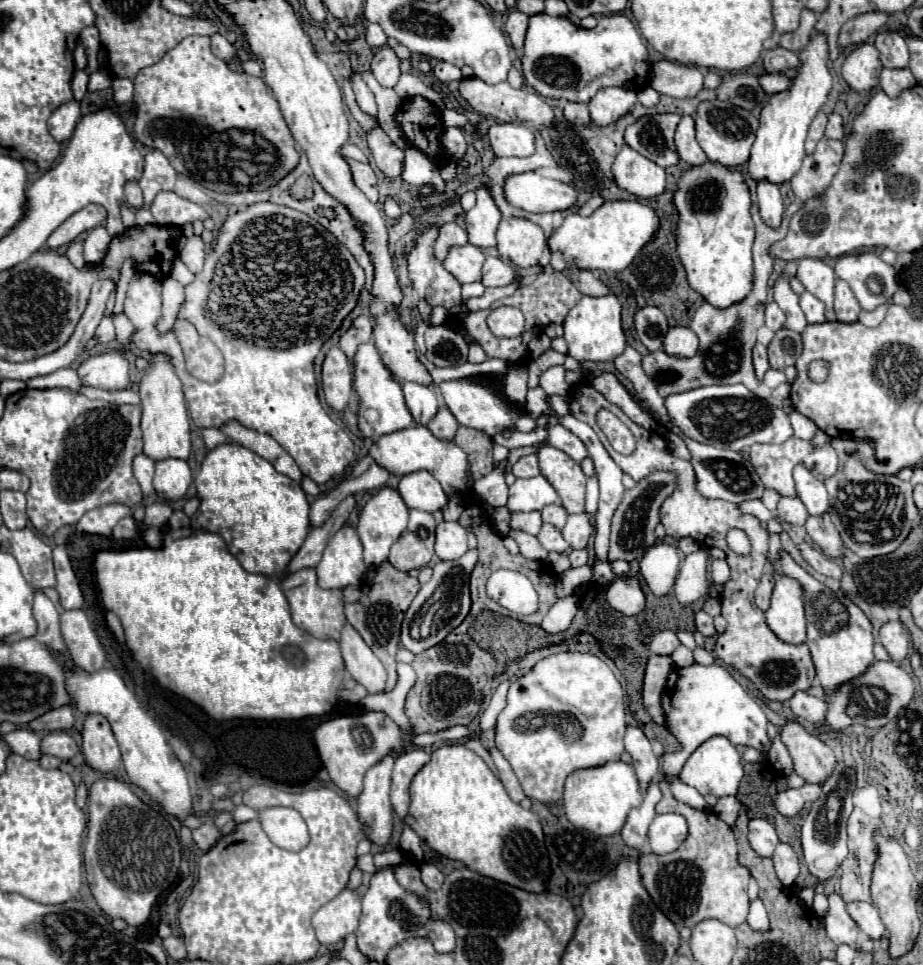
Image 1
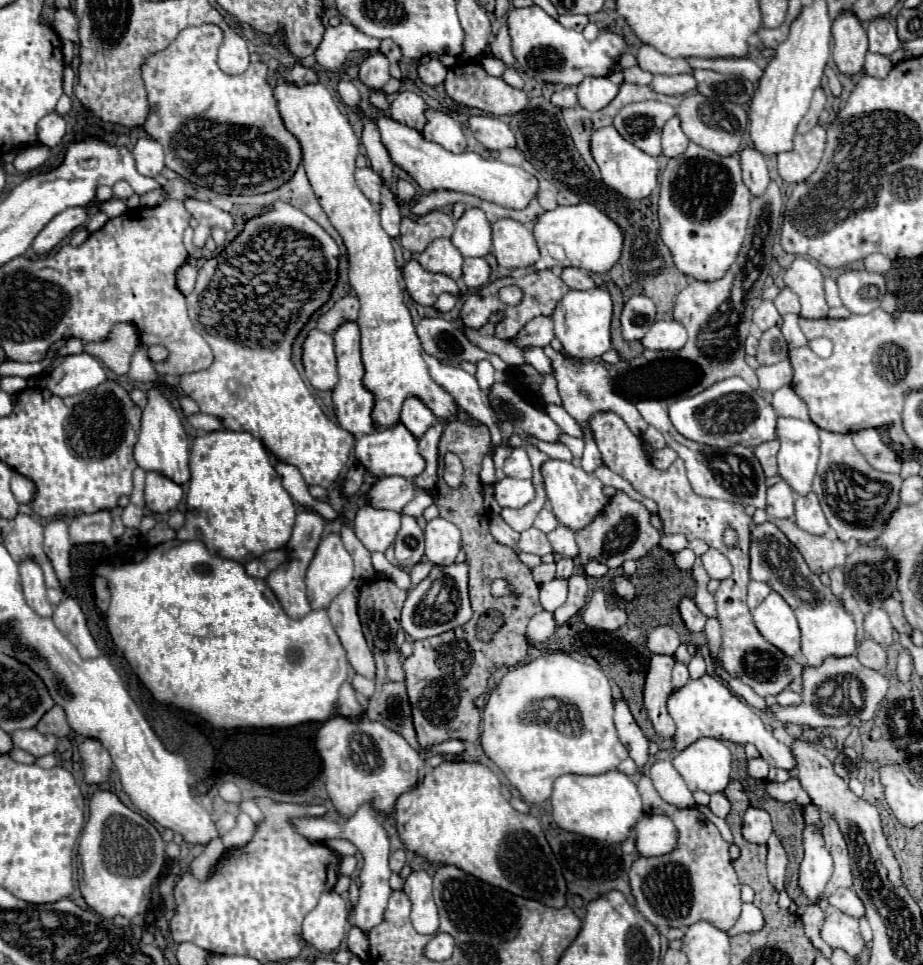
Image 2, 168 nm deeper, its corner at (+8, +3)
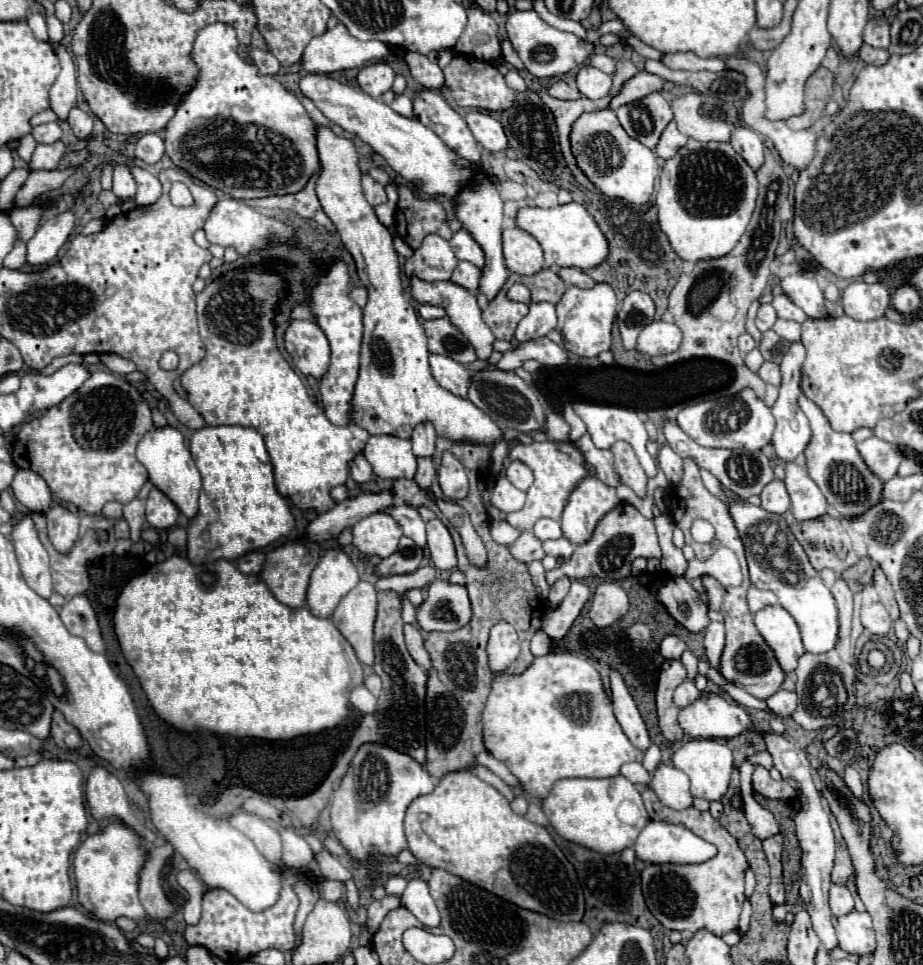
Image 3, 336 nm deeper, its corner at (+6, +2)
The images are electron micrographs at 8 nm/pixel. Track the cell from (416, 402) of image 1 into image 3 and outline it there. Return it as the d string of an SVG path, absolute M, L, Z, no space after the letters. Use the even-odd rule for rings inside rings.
M424 421L418 423L412 431L412 451L416 457L432 457L434 455L434 443L436 443L436 431L434 425Z

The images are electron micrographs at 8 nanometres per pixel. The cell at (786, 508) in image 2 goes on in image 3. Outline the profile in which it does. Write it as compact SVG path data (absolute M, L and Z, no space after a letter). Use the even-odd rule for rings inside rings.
M776 479L776 481L770 481L770 483L764 487L760 499L762 499L762 507L764 507L768 513L778 513L778 515L782 515L782 513L786 513L786 511L790 509L790 495L788 495L788 491L786 491L784 481L778 481L778 479Z

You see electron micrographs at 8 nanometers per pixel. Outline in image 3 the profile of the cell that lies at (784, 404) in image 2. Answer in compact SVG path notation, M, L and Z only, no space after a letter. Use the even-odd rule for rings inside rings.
M800 395L798 405L802 413L808 417L810 427L812 427L812 441L806 447L806 465L808 465L808 475L812 481L820 487L824 493L828 505L834 507L840 519L854 519L864 515L870 507L878 505L882 501L882 489L884 481L878 479L864 463L856 449L856 441L852 439L850 433L838 433L830 427L828 419L820 411L820 407L810 401L808 397Z

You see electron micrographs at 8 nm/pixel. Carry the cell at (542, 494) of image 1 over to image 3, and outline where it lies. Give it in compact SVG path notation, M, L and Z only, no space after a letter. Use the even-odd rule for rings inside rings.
M498 477L492 497L490 497L490 503L504 513L512 513L512 511L518 511L524 507L526 493L520 491L518 487L514 487L506 477Z

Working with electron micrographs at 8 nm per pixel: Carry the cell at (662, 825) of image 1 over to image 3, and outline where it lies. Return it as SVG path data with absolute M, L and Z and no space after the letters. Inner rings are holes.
M648 821L634 843L636 857L648 863L704 863L714 857L714 845L698 839L682 825Z

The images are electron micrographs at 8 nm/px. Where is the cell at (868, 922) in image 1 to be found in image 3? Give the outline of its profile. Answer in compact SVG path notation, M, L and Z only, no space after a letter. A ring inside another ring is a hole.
M832 885L830 909L832 909L832 915L836 915L836 917L854 911L854 897L846 885Z

